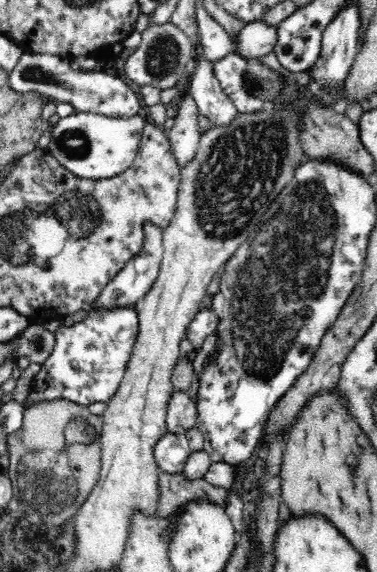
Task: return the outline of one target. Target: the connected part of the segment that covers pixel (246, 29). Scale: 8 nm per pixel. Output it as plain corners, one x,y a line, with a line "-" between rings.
264,21
249,23
241,27
239,32
240,56
260,58
275,50
278,43
278,29

